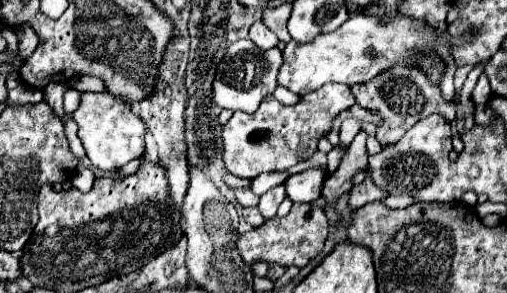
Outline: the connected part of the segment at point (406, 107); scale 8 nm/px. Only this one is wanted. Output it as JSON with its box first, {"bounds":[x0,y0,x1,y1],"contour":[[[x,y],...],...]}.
{"bounds":[351,65,457,147],"contour":[[[397,65],[397,69],[389,69],[389,73],[381,73],[381,77],[375,77],[365,85],[353,85],[351,91],[357,105],[371,113],[381,113],[381,125],[377,125],[377,139],[383,147],[397,143],[409,127],[413,127],[419,119],[431,113],[441,113],[443,117],[447,117],[447,121],[453,121],[457,111],[457,107],[447,107],[441,97],[441,89],[437,85],[429,85],[423,73],[417,73],[417,69],[405,69],[403,65]]]}

